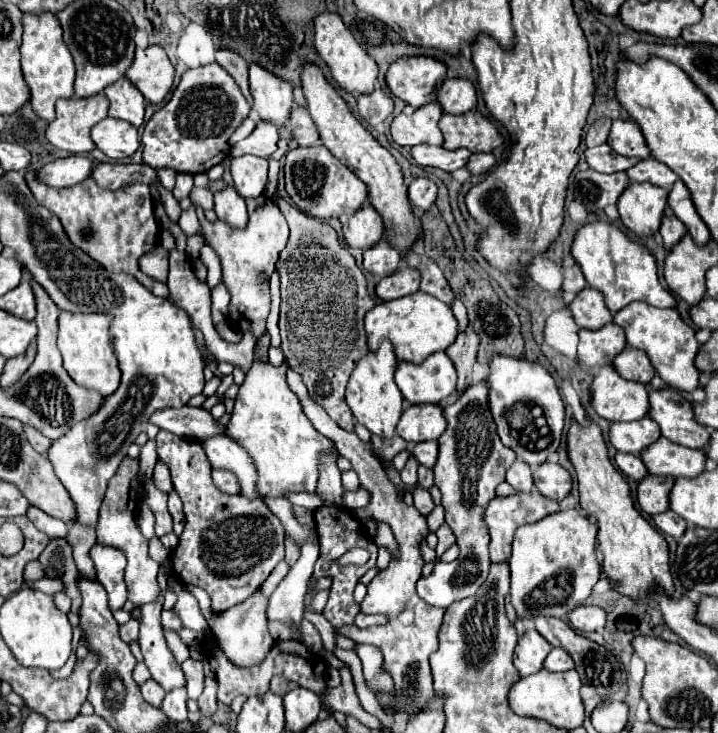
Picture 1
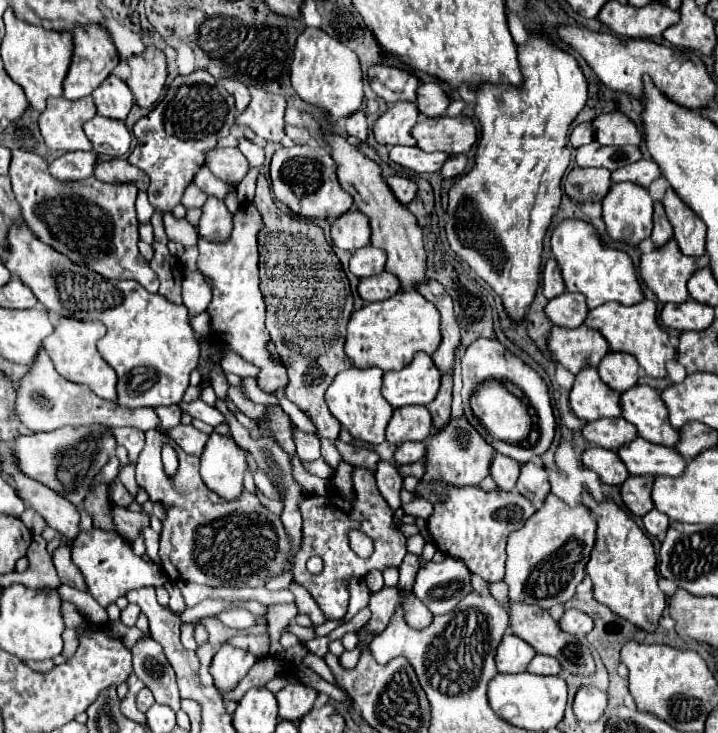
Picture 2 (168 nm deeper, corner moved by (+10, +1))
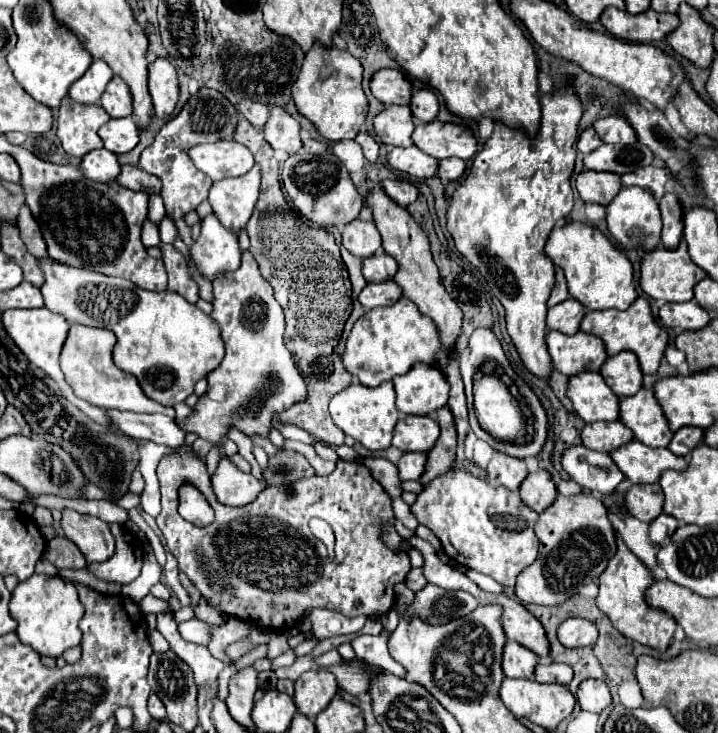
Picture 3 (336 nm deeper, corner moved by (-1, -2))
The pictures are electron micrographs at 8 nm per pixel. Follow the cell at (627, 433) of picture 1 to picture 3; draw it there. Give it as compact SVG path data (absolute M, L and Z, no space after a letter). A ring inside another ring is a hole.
M620 421L612 423L588 423L580 433L582 445L594 451L614 451L634 439L634 433Z

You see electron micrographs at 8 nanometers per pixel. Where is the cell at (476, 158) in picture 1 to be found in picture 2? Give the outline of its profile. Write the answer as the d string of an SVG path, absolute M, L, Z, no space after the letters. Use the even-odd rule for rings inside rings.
M455 154L455 156L449 156L447 162L443 164L441 176L443 178L457 178L465 172L465 168L467 168L467 156L465 154Z

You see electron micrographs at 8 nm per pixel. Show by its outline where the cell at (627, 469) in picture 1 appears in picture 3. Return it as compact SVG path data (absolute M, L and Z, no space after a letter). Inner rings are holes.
M584 445L568 447L562 453L562 469L586 491L596 495L612 495L624 475L608 453L586 449Z

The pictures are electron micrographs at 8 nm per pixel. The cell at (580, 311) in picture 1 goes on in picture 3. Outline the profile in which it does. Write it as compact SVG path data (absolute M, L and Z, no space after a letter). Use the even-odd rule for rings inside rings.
M566 299L560 305L554 305L548 309L546 325L548 325L548 329L562 331L564 335L574 335L580 327L584 313L586 313L586 309L580 303L576 303L574 299Z

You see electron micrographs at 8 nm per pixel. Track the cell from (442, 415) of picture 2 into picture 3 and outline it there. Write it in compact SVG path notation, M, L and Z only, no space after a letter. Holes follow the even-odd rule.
M442 407L436 411L434 417L442 429L442 435L440 435L438 443L434 445L434 449L428 453L426 471L420 477L422 487L426 487L432 479L448 473L456 461L456 427L454 427L452 413L450 413L450 409Z

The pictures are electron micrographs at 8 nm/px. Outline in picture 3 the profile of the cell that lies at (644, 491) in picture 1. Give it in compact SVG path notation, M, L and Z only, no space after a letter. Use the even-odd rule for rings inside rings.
M658 483L632 485L626 493L626 509L632 517L650 523L662 513L664 493Z

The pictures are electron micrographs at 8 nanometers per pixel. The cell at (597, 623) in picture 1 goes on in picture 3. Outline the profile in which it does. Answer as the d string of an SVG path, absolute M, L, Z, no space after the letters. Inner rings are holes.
M566 619L558 627L556 635L564 647L576 649L576 647L594 645L598 639L598 629L596 629L596 625L592 625L586 619Z

